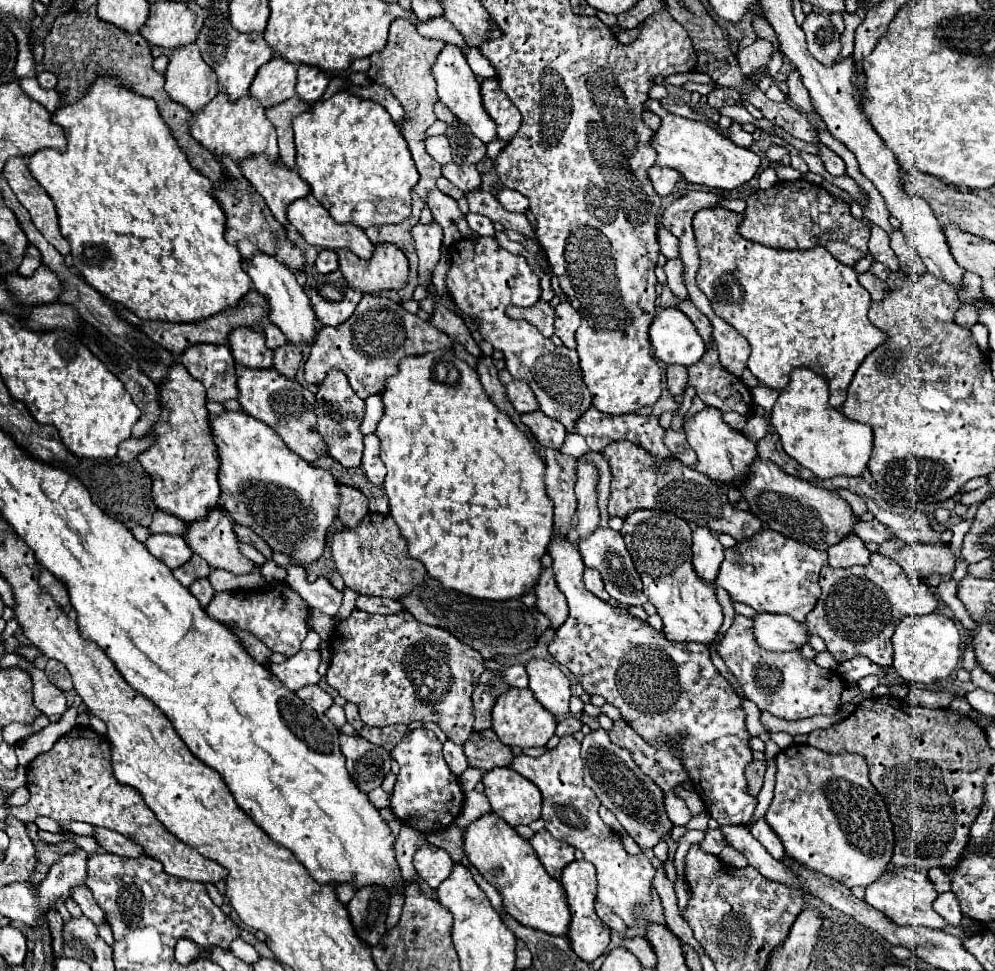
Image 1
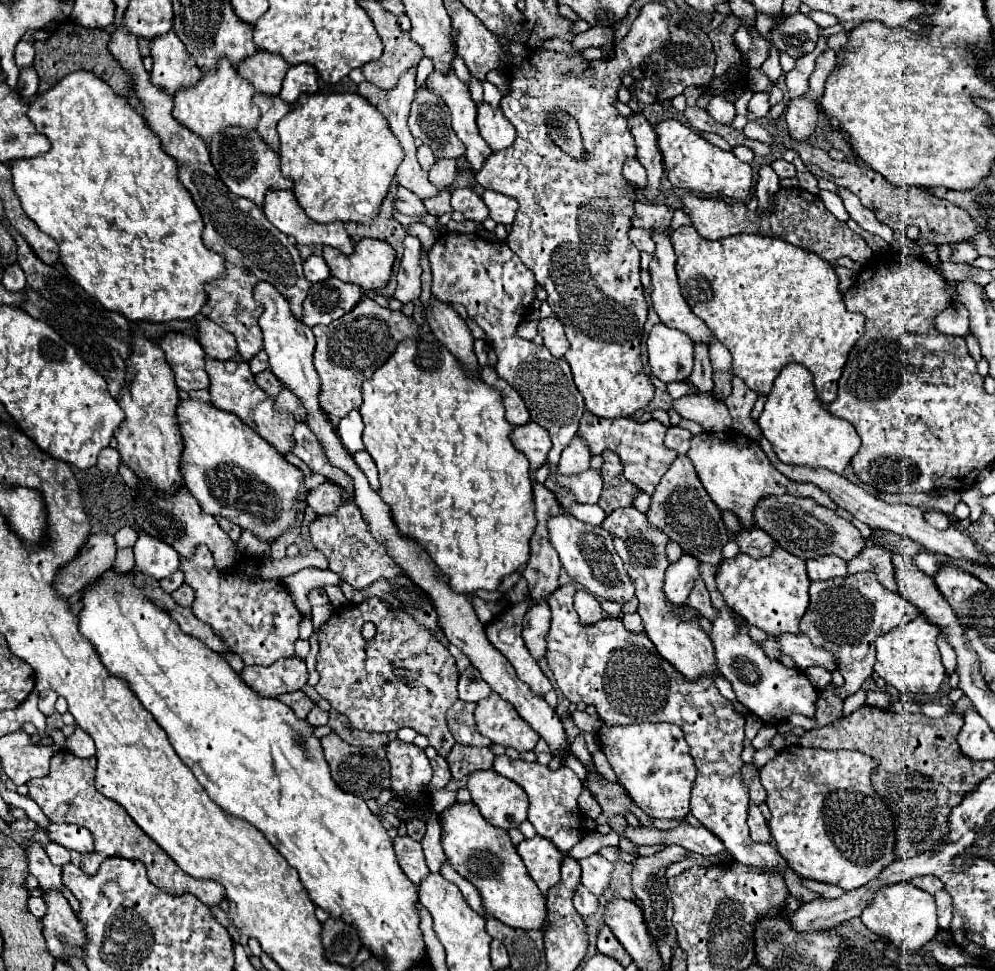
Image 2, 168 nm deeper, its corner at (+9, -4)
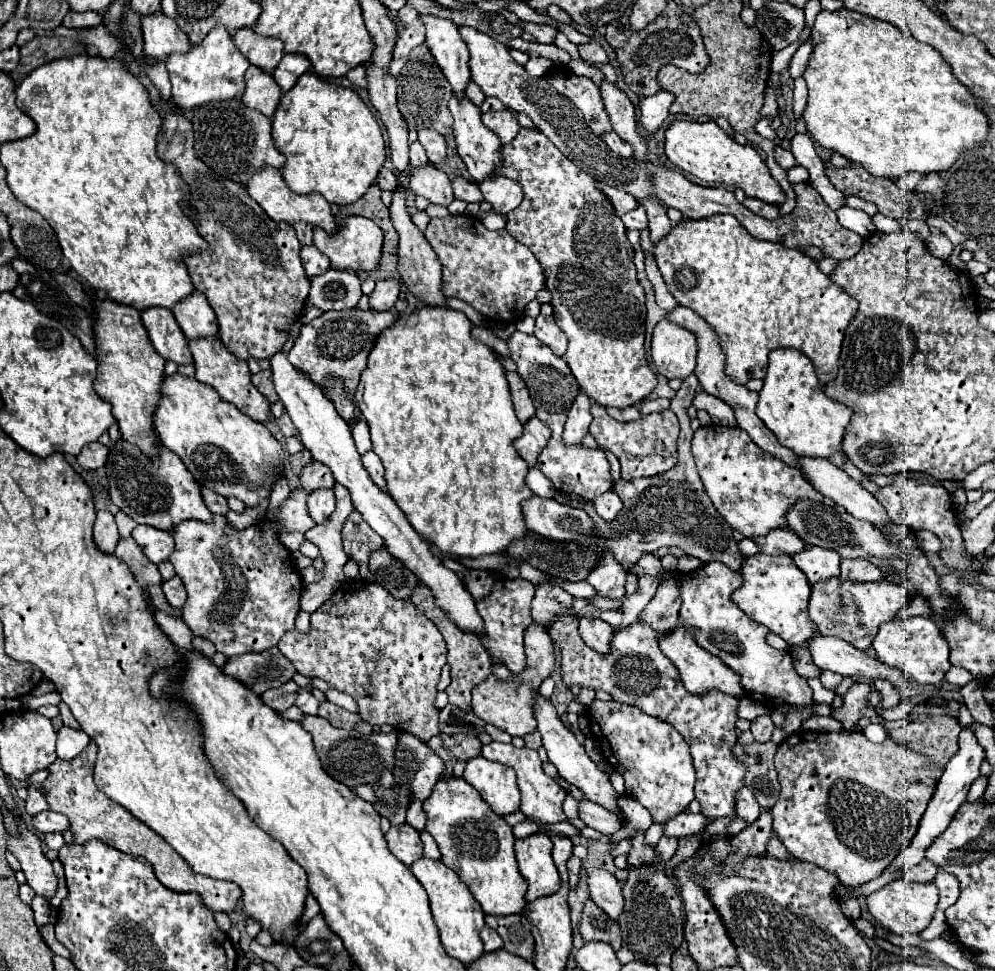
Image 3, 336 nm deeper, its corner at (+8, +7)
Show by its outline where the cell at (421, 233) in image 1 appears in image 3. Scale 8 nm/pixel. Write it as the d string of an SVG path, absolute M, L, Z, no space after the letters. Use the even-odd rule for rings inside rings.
M382 280L370 294L370 306L374 310L390 310L394 308L398 294L400 294L400 280Z

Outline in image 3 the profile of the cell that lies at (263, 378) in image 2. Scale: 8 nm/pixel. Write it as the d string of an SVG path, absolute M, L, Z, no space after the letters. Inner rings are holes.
M262 370L262 372L258 372L258 374L252 376L252 384L254 384L270 402L278 402L278 394L274 392L274 386L270 384L270 376L272 376L270 370Z

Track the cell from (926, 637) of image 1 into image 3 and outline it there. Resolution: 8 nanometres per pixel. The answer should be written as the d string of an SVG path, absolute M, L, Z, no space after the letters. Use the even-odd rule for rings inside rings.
M914 616L914 618L896 618L880 626L872 648L876 650L876 658L900 672L904 672L916 684L934 684L940 686L944 674L950 668L950 648L942 632L934 628L934 620L930 616Z

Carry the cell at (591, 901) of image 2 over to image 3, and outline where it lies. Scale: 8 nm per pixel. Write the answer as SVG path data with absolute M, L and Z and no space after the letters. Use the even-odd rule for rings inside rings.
M572 856L568 860L568 874L570 874L570 888L576 888L578 886L578 880L580 880L580 870L582 870L582 862Z

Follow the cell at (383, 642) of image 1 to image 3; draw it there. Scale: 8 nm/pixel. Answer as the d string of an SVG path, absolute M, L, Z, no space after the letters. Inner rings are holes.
M366 580L344 582L336 588L334 596L312 614L310 632L286 632L278 642L280 652L294 662L296 670L302 676L318 676L328 682L330 688L350 694L358 704L358 714L372 726L390 724L400 732L408 732L422 742L428 742L432 736L440 734L438 714L434 706L440 682L440 670L446 664L446 642L438 628L416 610L410 600L394 598L382 586Z

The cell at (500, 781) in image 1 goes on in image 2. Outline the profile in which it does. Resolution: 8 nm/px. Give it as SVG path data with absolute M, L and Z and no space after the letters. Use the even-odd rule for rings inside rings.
M477 771L467 777L467 789L491 825L509 831L527 819L527 795L511 779L495 771Z

